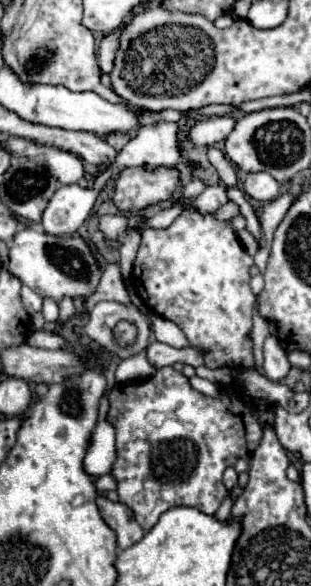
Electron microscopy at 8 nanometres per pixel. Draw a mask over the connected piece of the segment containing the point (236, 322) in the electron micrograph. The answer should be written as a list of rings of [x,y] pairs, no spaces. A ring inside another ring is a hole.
[[[182,212],[168,228],[148,228],[142,232],[142,242],[134,260],[130,282],[142,302],[154,314],[174,322],[188,336],[192,348],[210,350],[204,354],[208,368],[254,368],[252,340],[248,338],[248,332],[252,330],[252,308],[256,302],[256,296],[250,290],[252,264],[252,256],[248,256],[240,244],[230,222],[222,222],[212,214]]]

